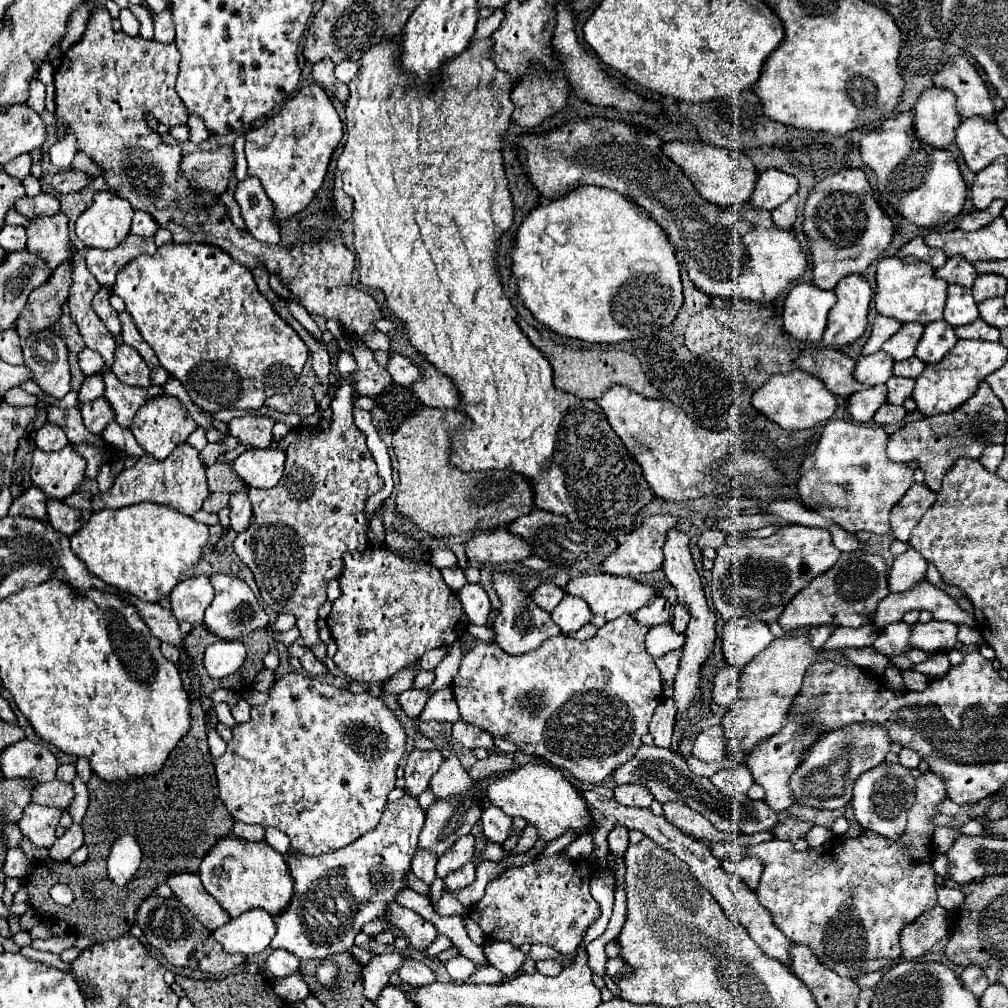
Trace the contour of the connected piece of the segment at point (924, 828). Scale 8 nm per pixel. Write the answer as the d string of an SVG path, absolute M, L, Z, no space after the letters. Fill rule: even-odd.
M929 771L919 777L915 793L915 805L911 807L907 829L899 837L899 841L891 841L875 831L861 831L857 837L833 837L821 847L807 847L805 851L795 851L791 841L773 839L769 843L751 845L745 853L745 857L753 857L763 863L763 875L755 889L755 895L759 903L771 913L775 925L793 943L807 945L823 965L827 965L841 977L857 979L863 973L891 965L891 961L901 955L901 929L915 921L915 917L919 917L921 913L933 909L937 903L937 873L933 869L933 817L939 813L937 805L947 799L947 789L943 779Z

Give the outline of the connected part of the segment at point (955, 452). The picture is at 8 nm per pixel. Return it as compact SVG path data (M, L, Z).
M983 381L979 383L975 395L959 405L955 411L911 421L905 427L897 429L893 435L889 435L887 457L891 461L917 461L925 473L925 485L931 491L939 491L947 469L951 469L951 465L959 457L979 459L987 445L1005 443L1005 427L1007 423L1003 403L999 401L999 397L995 397L995 393L991 393L987 381Z

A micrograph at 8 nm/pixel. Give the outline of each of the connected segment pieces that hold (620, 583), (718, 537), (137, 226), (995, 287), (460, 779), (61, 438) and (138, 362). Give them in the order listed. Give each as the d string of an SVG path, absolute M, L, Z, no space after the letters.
M585 573L585 575L573 579L571 583L567 583L563 589L569 595L583 597L589 603L591 611L595 615L603 615L607 621L615 619L623 613L633 613L633 611L647 607L651 603L651 599L655 599L655 595L657 595L657 591L651 585L639 583L633 577L615 577L615 575L607 575L607 573Z
M709 529L709 531L703 531L703 535L701 535L701 539L699 539L697 547L699 547L699 549L703 549L703 547L707 545L707 547L713 547L713 549L719 549L721 545L725 545L725 539L727 539L727 537L729 537L729 535L727 533L723 533L723 531Z
M135 211L131 233L139 235L139 237L149 237L149 235L155 235L157 231L159 231L159 225L157 225L157 221L149 213Z
M979 275L973 285L973 297L977 303L989 299L989 297L1003 297L1007 289L1007 279L1001 275Z
M457 757L445 759L439 771L429 781L429 789L433 791L437 801L451 799L451 797L463 797L463 793L467 793L473 785L475 781L467 775L467 771L461 767Z
M47 421L47 423L37 431L35 443L37 443L37 447L39 447L41 451L59 451L59 449L63 449L69 441L67 441L67 437L65 437L65 433L63 433L63 429L61 429L59 425Z
M121 343L119 349L115 351L113 373L119 377L121 383L131 385L131 387L149 387L151 385L149 367L145 365L143 357L127 343Z

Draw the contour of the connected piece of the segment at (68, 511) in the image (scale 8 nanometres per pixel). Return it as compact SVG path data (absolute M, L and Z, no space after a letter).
M49 499L47 503L47 513L49 513L49 519L51 519L51 525L59 531L59 533L65 533L65 535L73 535L77 533L91 517L89 511L79 511L79 509L73 509L69 505L65 505L63 501L57 501L57 499Z

